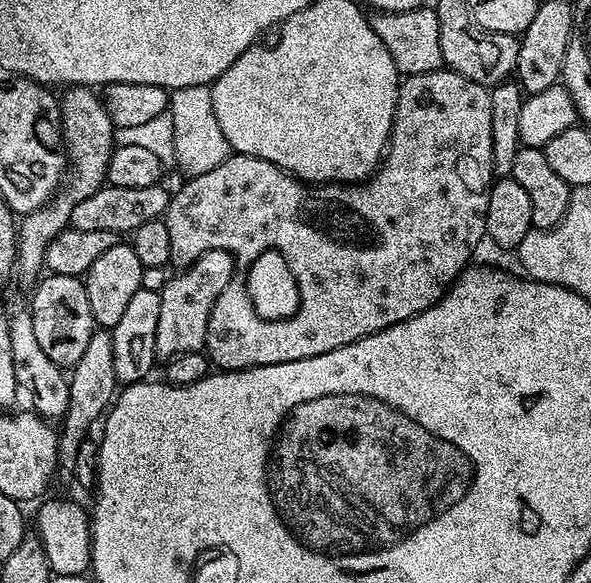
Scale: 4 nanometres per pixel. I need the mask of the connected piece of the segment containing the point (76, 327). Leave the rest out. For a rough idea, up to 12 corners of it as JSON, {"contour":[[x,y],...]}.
{"contour":[[48,273],[29,309],[53,364],[72,368],[97,329],[86,285]]}

